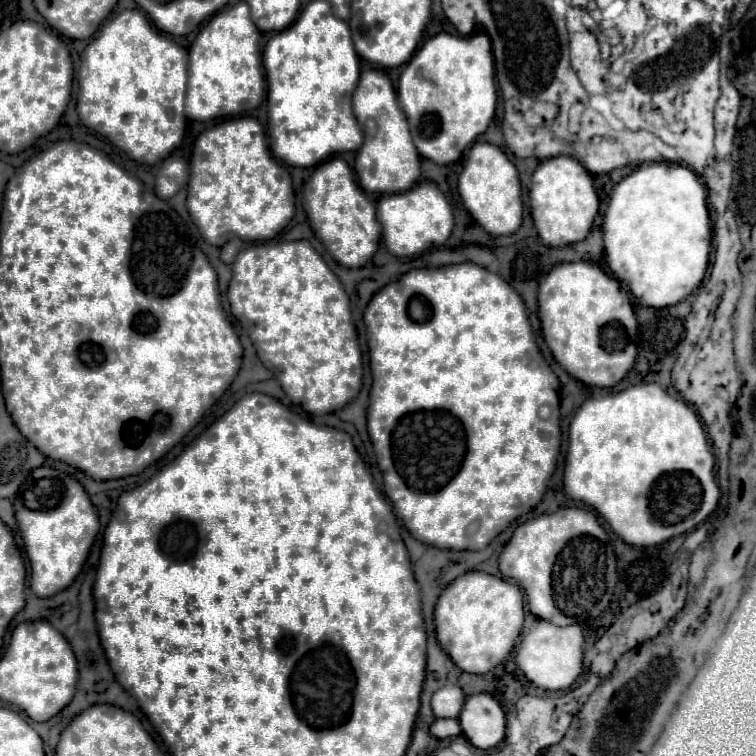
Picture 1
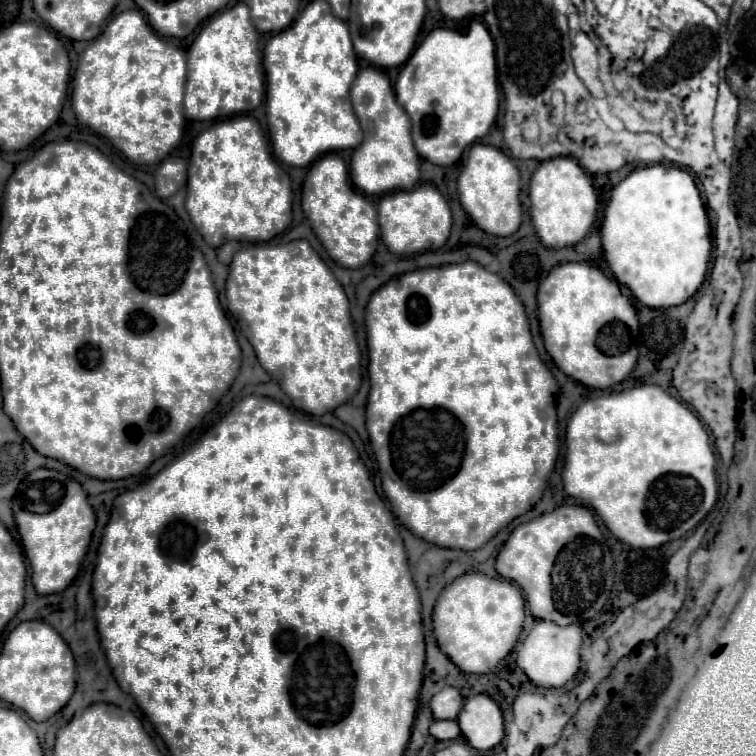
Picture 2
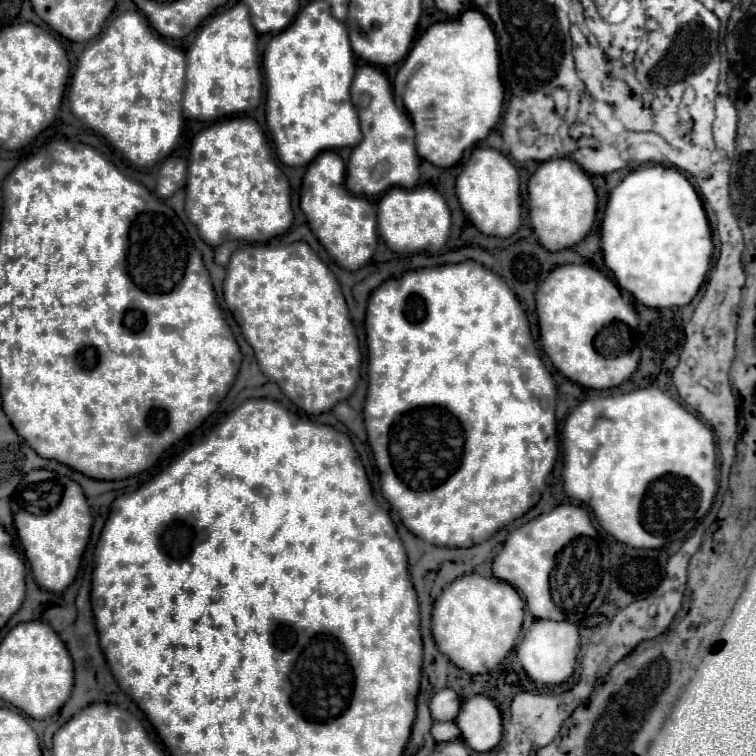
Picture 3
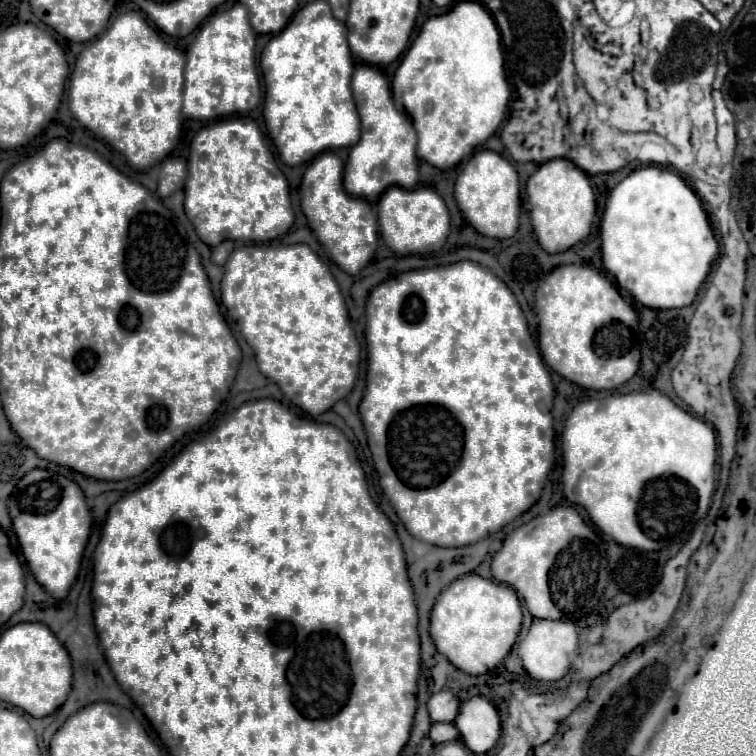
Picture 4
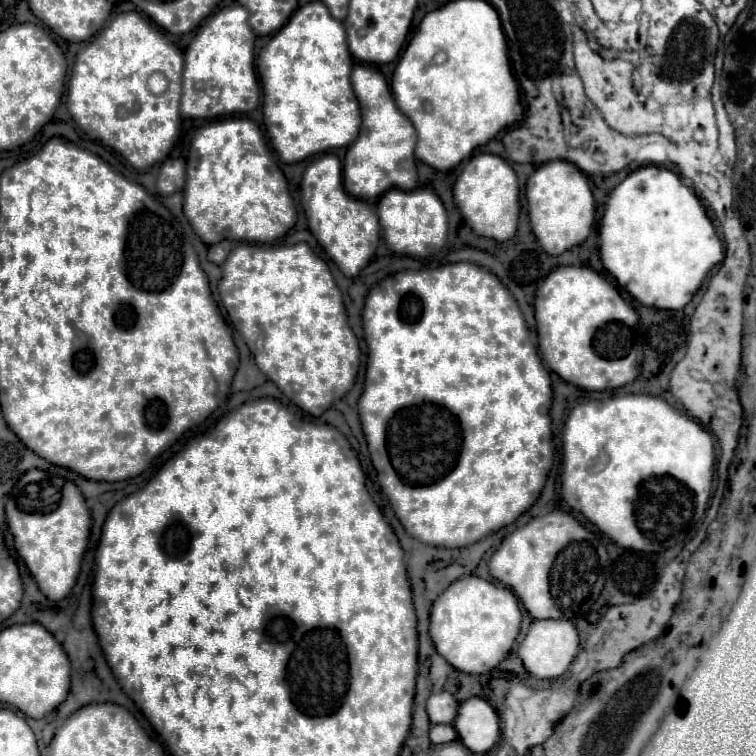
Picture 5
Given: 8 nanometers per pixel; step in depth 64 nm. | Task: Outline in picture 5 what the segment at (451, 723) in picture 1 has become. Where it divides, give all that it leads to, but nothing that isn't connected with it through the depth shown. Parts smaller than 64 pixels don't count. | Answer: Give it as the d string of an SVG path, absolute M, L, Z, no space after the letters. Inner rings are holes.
M438 724L430 728L430 742L432 744L446 744L446 742L454 742L456 740L456 730L448 724Z

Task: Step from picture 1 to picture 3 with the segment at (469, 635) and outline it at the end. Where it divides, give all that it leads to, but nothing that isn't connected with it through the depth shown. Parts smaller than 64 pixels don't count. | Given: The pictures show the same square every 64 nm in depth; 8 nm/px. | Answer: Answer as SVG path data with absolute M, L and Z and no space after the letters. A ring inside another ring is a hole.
M464 574L456 578L434 602L432 636L442 654L468 674L484 674L496 668L514 648L524 616L518 592L496 578Z

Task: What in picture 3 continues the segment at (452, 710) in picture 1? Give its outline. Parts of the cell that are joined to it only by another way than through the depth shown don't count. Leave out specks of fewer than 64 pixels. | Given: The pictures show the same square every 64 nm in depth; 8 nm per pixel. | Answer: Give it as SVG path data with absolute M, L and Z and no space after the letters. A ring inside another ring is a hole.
M442 688L430 700L432 720L450 722L458 716L458 710L460 710L460 698L456 696L456 692L452 688Z

